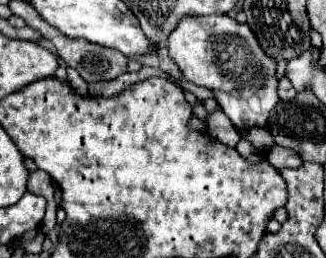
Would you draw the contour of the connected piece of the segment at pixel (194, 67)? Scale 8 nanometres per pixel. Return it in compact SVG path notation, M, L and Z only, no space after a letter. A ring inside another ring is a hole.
M183 16L177 28L169 34L169 54L189 82L215 90L221 110L231 118L239 132L245 132L251 126L267 126L269 114L279 102L275 62L265 58L265 52L261 46L257 46L257 38L253 38L253 32L247 24L239 24L229 16Z

